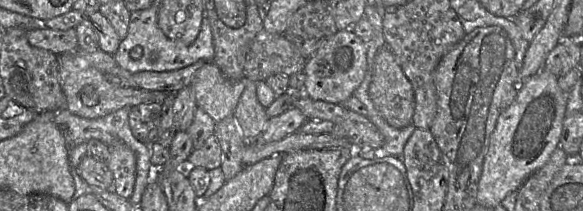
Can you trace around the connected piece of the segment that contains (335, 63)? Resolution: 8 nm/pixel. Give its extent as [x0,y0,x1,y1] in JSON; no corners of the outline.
[304,29,367,104]

